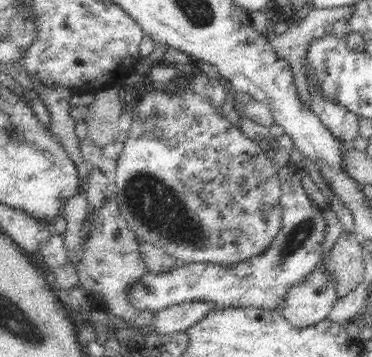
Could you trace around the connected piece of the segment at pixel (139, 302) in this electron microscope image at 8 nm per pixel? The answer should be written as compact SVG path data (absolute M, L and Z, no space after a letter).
M291 162L279 169L278 174L282 221L276 239L262 255L254 255L250 261L242 261L236 265L182 263L182 267L164 273L146 273L128 291L130 304L138 310L148 312L158 312L192 301L209 301L214 304L214 308L254 307L278 311L291 288L308 280L321 263L326 231L326 221L322 216L324 204L313 202L310 196L313 188L305 185L305 174L299 172Z

